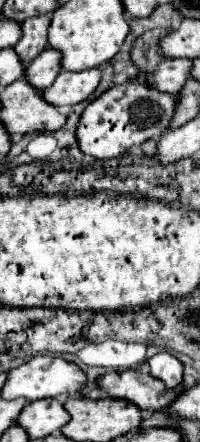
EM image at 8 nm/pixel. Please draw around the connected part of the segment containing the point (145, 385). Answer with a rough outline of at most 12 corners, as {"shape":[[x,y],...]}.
{"shape":[[140,370],[110,372],[98,384],[110,396],[136,402],[146,412],[164,410],[182,384]]}

